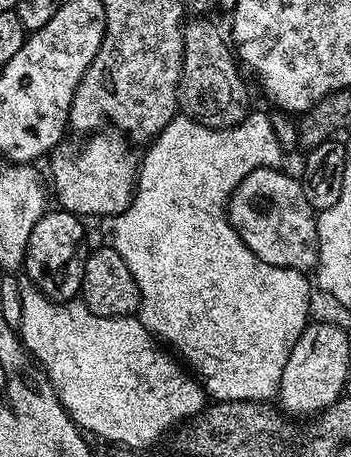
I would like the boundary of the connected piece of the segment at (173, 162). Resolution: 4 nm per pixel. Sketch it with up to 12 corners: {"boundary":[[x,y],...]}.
{"boundary":[[176,116],[104,243],[215,402],[266,402],[308,275],[227,221],[274,124]]}

